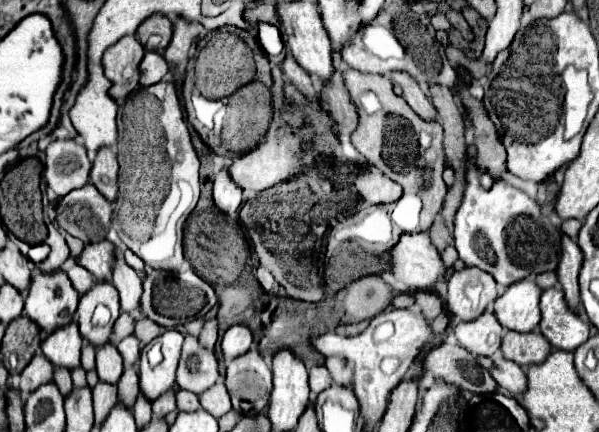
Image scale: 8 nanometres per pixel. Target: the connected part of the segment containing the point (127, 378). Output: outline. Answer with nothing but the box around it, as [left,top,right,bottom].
[118,366,140,408]

